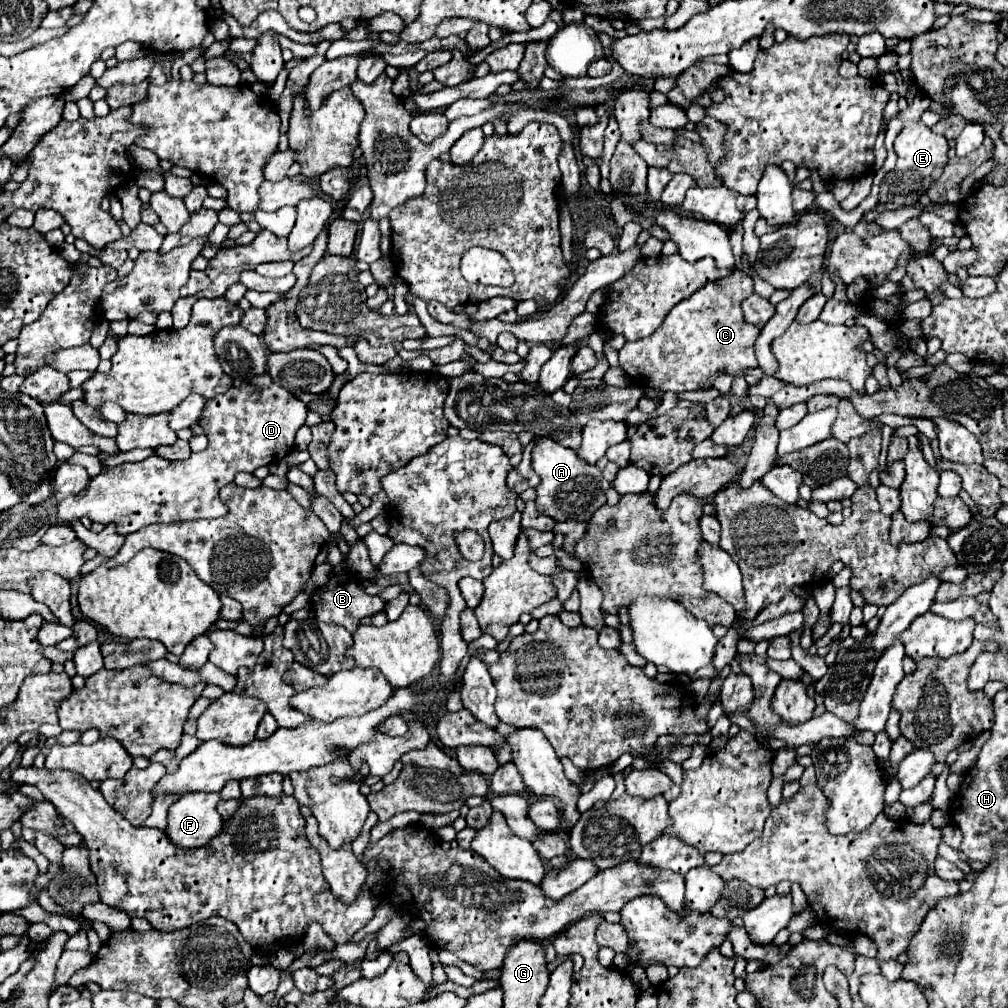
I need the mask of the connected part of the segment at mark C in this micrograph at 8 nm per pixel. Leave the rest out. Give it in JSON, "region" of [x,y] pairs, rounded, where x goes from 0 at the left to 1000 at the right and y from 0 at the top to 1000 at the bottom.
{"region":[[[728,268],[727,272],[697,284],[686,298],[672,302],[646,333],[620,339],[614,347],[614,363],[628,381],[638,381],[654,389],[682,389],[699,381],[713,365],[733,373],[739,365],[751,365],[747,341],[755,329],[741,321],[735,300],[747,292],[747,276]]]}

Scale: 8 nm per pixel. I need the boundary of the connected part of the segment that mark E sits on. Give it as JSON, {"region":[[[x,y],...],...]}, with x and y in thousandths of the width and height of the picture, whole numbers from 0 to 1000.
{"region":[[[904,121],[904,123],[898,123],[894,133],[890,135],[888,151],[890,151],[890,165],[886,167],[886,171],[878,175],[874,183],[872,202],[888,204],[886,208],[896,206],[896,204],[912,204],[912,194],[920,192],[924,183],[936,173],[936,167],[941,159],[939,137],[926,133],[924,127],[918,125],[916,121]]]}

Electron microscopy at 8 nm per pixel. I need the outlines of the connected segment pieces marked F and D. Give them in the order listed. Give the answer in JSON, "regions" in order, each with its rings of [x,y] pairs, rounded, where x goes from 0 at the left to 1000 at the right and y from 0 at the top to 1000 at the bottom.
{"regions":[[[[189,786],[182,790],[168,802],[168,817],[166,817],[166,831],[178,841],[199,841],[219,821],[219,810],[215,808],[217,788],[201,788]]],[[[269,381],[265,385],[249,383],[249,385],[229,385],[223,391],[203,397],[201,411],[197,415],[197,423],[207,433],[207,442],[201,448],[189,450],[182,458],[168,458],[158,452],[148,452],[142,458],[134,460],[118,460],[110,466],[100,468],[98,472],[90,474],[86,492],[68,492],[66,496],[59,498],[57,512],[59,518],[70,520],[72,514],[88,512],[92,518],[100,520],[114,520],[120,532],[140,526],[148,520],[170,520],[170,518],[186,518],[186,516],[199,516],[199,514],[219,514],[225,512],[225,502],[217,494],[217,486],[231,478],[235,468],[253,468],[259,462],[267,462],[287,450],[293,440],[295,427],[303,421],[305,403],[295,397],[287,387],[277,381]]]]}

